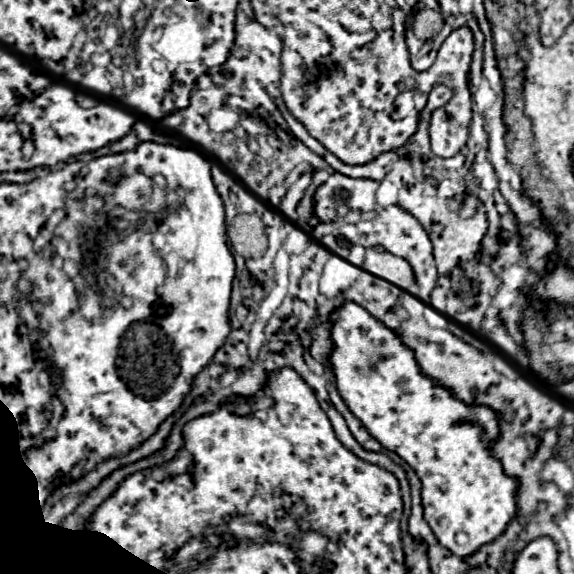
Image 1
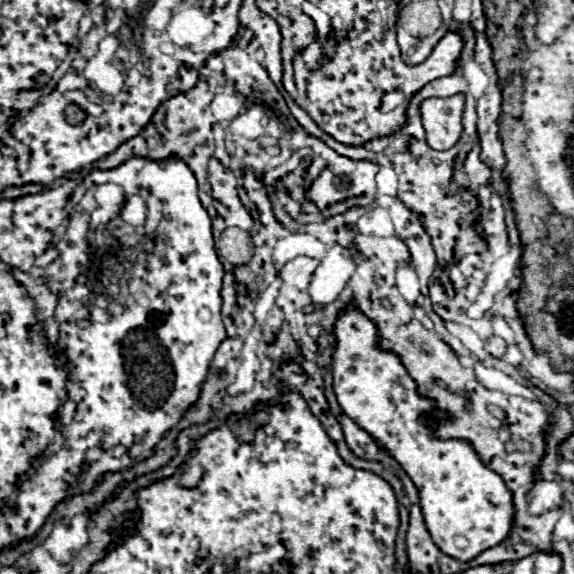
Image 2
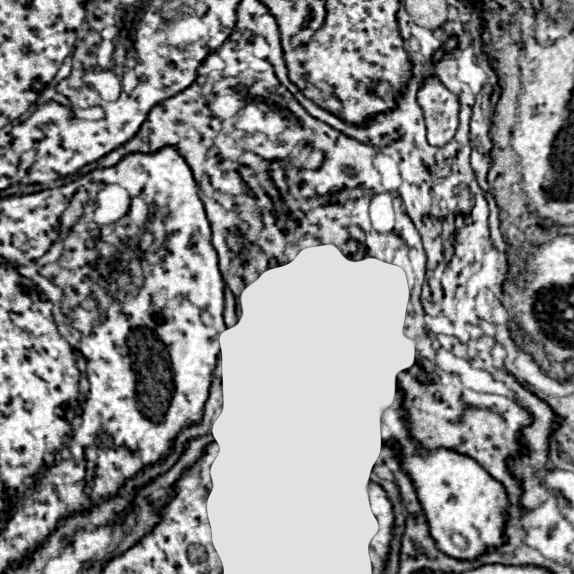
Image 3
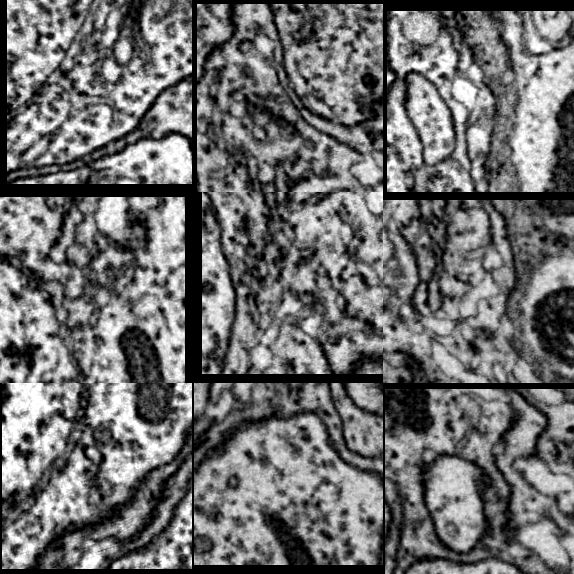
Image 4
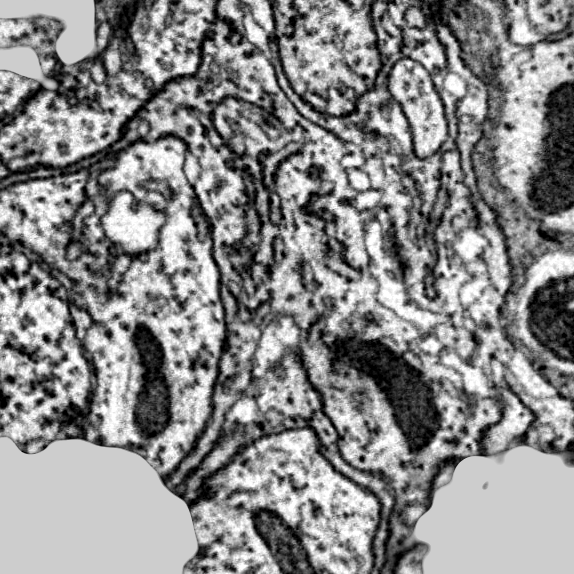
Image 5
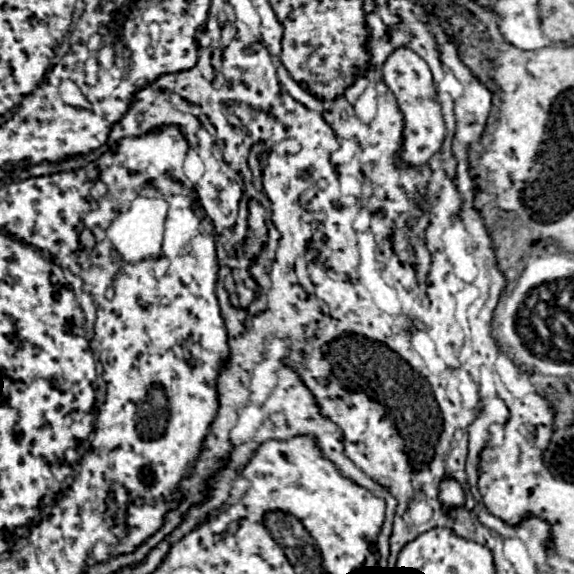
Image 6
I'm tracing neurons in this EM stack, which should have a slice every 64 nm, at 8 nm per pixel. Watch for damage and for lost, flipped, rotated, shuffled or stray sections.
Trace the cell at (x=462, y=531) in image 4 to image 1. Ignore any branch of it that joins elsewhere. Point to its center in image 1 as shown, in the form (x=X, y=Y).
(x=468, y=501)

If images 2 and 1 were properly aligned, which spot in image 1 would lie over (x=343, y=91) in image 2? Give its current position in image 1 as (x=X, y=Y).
(x=347, y=101)

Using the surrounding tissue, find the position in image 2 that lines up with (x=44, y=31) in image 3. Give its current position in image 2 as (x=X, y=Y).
(x=44, y=25)

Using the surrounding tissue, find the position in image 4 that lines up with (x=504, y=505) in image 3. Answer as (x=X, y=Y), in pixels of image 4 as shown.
(x=503, y=504)

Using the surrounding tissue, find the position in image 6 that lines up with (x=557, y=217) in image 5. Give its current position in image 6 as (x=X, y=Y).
(x=559, y=222)

